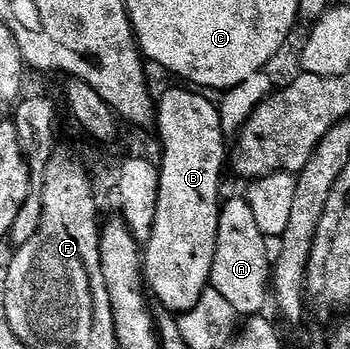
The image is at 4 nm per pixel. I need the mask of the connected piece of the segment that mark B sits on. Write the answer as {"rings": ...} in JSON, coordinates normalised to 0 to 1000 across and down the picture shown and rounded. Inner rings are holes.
{"rings":[[[483,258],[446,295],[443,372],[460,381],[460,464],[449,501],[454,542],[440,642],[426,691],[409,705],[409,782],[423,828],[440,857],[449,851],[460,862],[457,874],[469,885],[503,905],[551,888],[557,871],[569,871],[580,837],[600,828],[617,668],[626,665],[637,582],[637,559],[629,556],[631,484],[649,476],[649,384],[631,355],[631,318],[583,281],[583,266],[540,258]]]}

